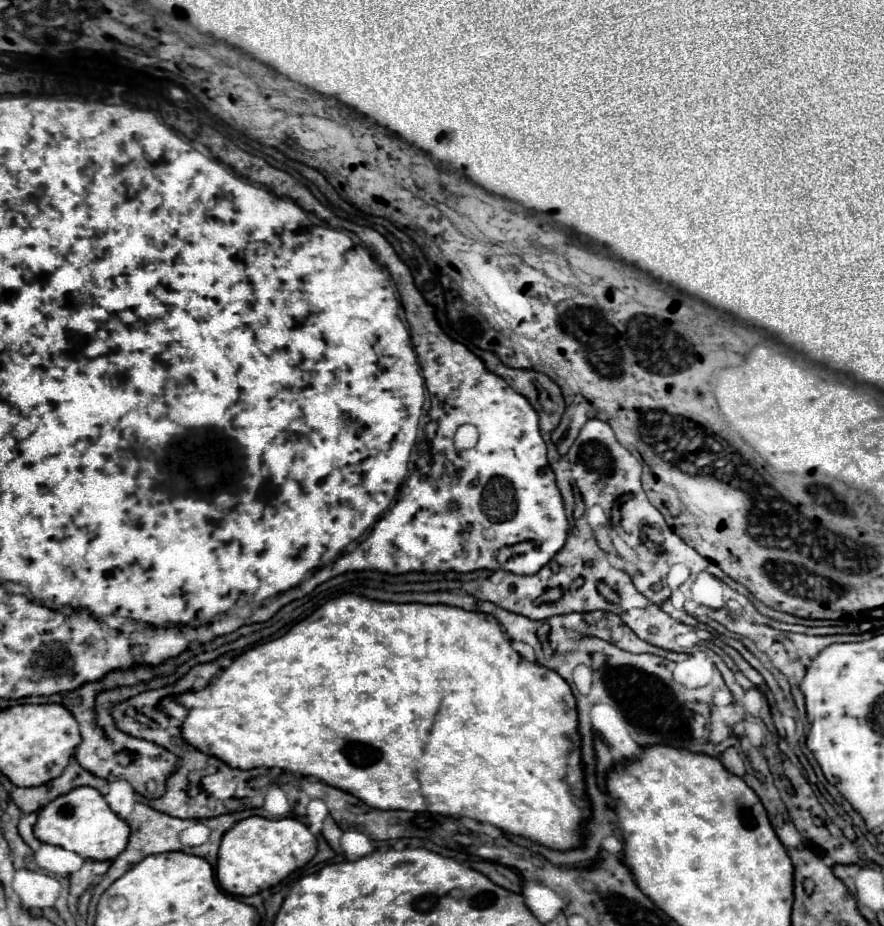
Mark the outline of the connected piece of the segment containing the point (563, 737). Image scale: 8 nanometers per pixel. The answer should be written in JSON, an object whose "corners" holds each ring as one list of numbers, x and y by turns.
{"corners":[[346,593,326,601,310,617,295,623,282,637,256,645,238,655,230,667,222,669,222,673,208,683,208,687,200,691,192,689,180,695,168,695,158,703,158,709,168,717,182,721,180,731,190,745,202,753,218,757,230,767,278,767,300,775,312,775,332,787,352,793,376,809,404,809,416,813,428,811,448,817,470,817,474,821,486,821,502,831,524,835,536,843,560,851,578,847,582,843,580,829,582,823,590,819,590,805,582,781,576,701,568,683,556,671,520,657,512,649,510,639,500,629,498,621,492,615,480,611,466,611,442,603,388,603]]}

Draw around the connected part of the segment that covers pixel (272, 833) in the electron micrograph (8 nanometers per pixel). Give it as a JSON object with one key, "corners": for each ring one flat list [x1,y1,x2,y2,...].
{"corners":[[260,815,248,817,238,821,224,837,220,843,220,853,218,853,218,865,216,865,216,877,220,887,238,897,250,897,260,893,262,889,270,889,278,885,282,879,286,879,292,871,304,867,312,857,316,855,316,837,308,831,304,823,300,823,294,817,282,817,282,819,266,819]]}

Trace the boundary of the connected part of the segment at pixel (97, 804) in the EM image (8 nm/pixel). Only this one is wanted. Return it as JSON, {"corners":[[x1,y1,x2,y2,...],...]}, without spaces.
{"corners":[[80,787,72,789,72,793,66,793,64,797,58,797,56,801,48,803,40,813,34,827,34,835,48,845,58,845,68,851,78,853,84,859,96,859,96,861,110,861,116,859,128,843,130,827,126,821,122,821,100,793,96,789]]}

